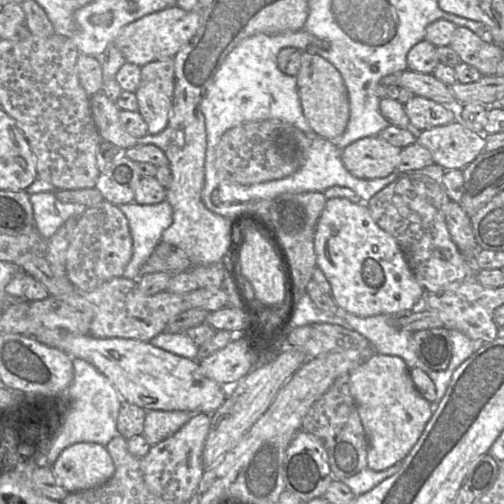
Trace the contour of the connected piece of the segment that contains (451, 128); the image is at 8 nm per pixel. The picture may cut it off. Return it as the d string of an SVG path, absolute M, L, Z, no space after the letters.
M458 118L447 125L417 132L416 143L427 148L433 163L447 170L463 170L484 151L485 135L467 129Z

